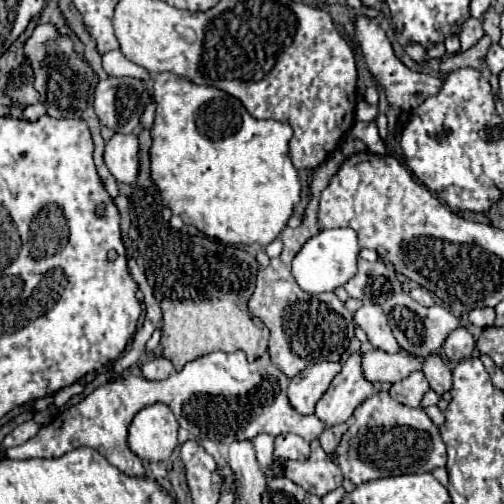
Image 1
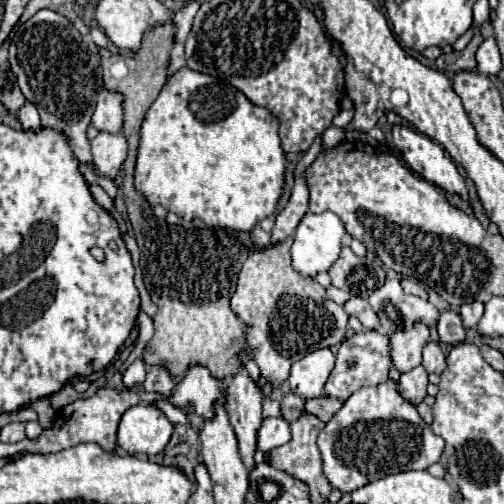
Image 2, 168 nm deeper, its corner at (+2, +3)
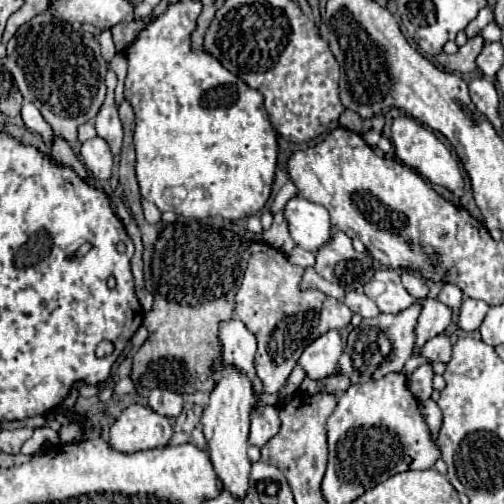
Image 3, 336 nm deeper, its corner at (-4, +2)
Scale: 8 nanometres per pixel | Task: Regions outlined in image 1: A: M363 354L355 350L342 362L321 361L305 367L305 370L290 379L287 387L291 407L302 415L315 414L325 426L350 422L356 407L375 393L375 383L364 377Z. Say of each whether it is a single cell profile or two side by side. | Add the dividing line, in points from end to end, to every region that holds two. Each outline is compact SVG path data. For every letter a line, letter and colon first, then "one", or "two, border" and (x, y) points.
A: two, border (342, 362), (340, 369), (317, 400), (314, 407), (315, 413)

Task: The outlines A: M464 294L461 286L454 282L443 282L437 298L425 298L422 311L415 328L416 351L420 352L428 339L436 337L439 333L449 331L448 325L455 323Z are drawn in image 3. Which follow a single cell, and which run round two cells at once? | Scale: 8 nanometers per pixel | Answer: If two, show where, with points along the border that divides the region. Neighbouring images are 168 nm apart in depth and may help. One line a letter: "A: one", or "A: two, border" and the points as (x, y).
A: two, border (437, 299), (452, 310), (454, 318)

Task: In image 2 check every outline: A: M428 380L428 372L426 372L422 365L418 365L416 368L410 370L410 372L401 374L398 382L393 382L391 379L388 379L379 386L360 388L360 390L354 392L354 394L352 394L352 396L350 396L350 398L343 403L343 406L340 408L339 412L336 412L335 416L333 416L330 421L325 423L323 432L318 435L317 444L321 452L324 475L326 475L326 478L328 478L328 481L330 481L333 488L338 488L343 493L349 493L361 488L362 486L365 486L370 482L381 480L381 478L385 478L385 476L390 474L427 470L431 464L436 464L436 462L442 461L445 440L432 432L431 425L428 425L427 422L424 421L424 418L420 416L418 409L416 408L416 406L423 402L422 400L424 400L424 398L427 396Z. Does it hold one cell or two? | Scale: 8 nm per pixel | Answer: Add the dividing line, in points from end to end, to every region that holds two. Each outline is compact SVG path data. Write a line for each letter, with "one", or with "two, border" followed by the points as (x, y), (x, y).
A: two, border (397, 382), (397, 390), (415, 406)

